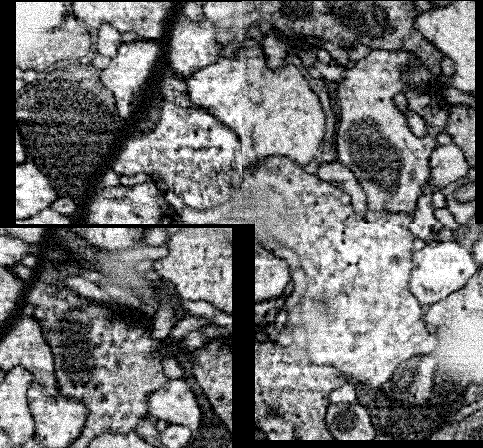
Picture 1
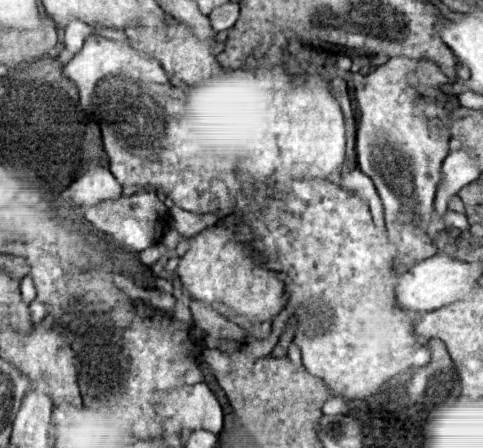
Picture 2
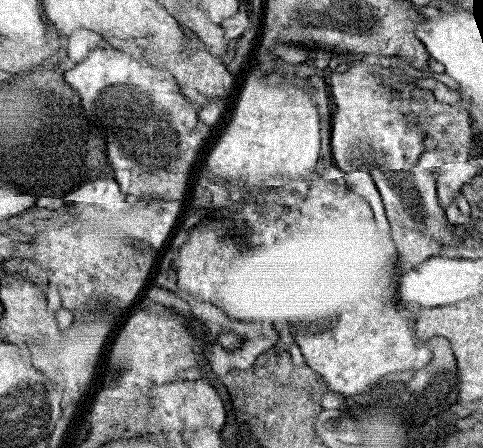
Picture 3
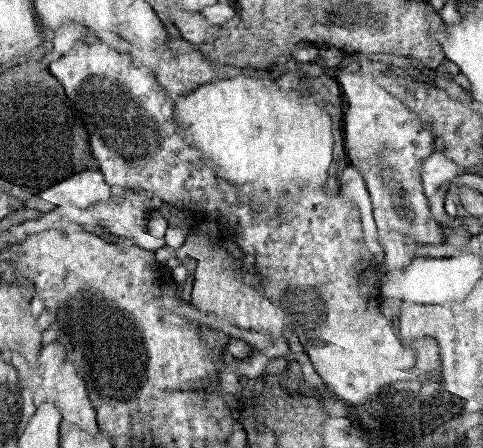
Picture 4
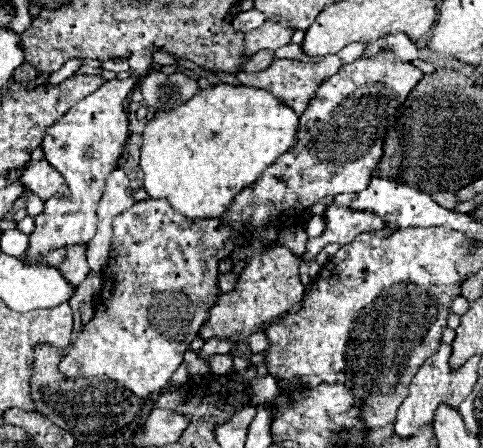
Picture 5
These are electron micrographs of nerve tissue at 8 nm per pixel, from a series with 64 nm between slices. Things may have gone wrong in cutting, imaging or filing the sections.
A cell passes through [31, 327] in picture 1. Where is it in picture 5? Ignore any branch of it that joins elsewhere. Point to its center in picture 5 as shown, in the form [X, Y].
[434, 384]

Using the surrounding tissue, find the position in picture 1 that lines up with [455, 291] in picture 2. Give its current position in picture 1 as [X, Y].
[462, 280]

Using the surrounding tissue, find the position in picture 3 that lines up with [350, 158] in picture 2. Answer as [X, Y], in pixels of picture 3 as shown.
[325, 154]

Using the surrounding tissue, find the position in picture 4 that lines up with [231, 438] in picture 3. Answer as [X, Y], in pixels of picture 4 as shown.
[239, 447]

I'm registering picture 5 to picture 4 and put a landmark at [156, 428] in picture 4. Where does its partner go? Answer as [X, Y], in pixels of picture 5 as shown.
[337, 423]

